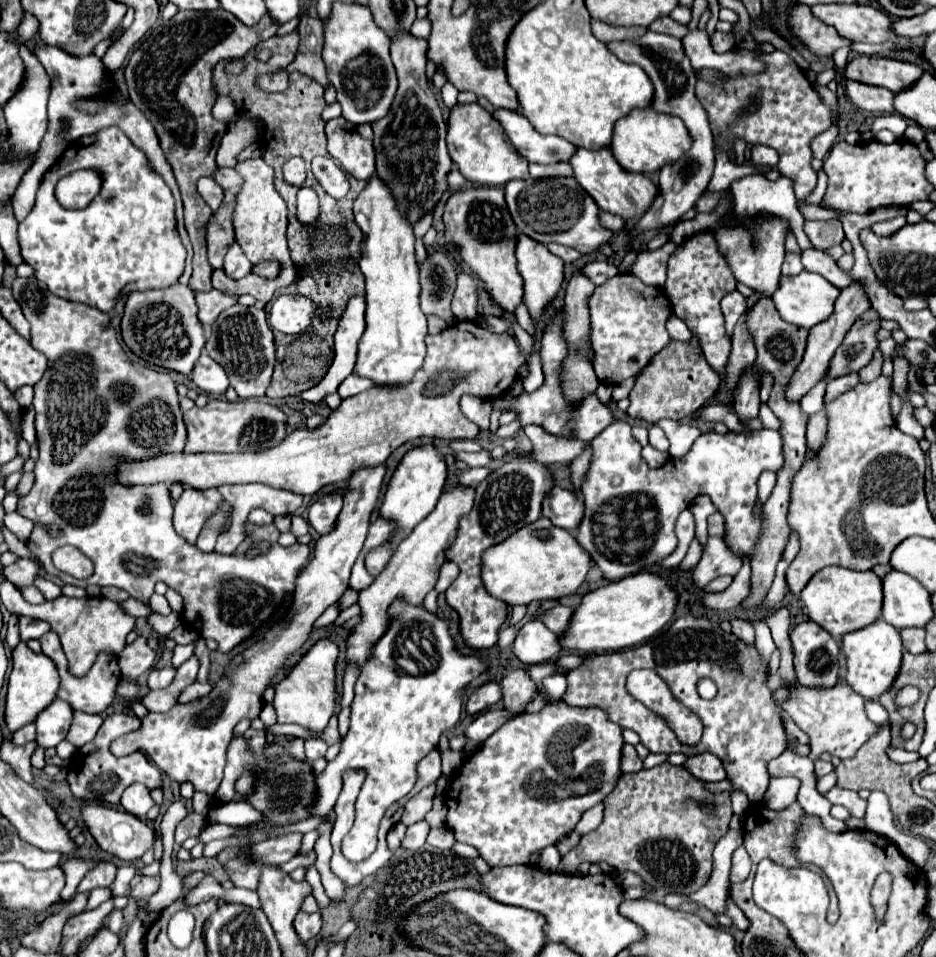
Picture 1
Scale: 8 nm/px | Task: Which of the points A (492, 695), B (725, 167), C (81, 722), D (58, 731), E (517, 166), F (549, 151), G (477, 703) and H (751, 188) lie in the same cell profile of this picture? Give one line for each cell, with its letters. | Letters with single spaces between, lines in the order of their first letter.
A G
B
C
D
E
F
H

